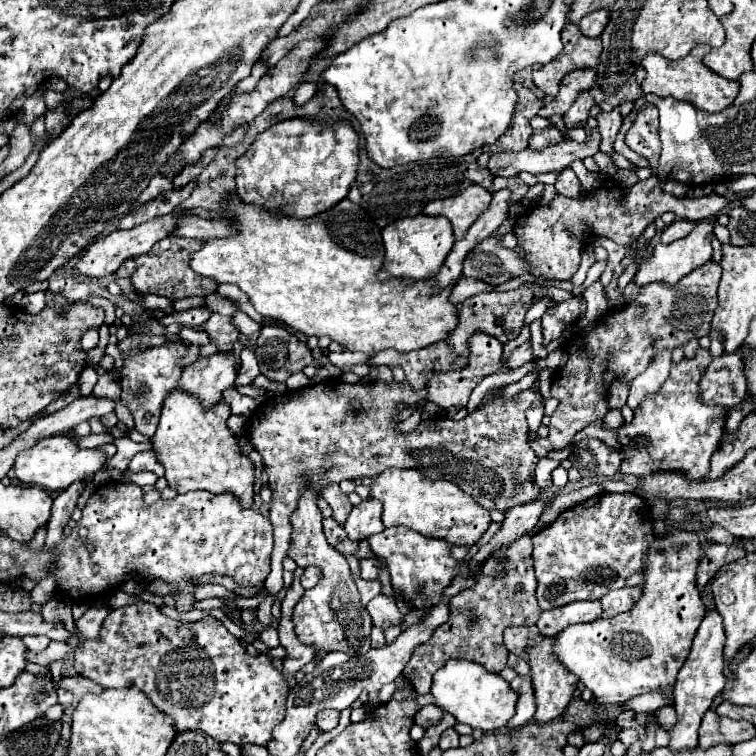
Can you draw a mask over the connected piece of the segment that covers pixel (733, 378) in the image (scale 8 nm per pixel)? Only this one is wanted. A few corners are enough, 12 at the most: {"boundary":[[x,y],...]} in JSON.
{"boundary":[[741,356],[713,358],[699,388],[705,404],[733,408],[747,394]]}

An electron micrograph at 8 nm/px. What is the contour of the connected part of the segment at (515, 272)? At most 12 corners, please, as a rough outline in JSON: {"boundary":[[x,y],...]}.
{"boundary":[[489,236],[471,250],[463,276],[497,286],[525,270],[527,258]]}

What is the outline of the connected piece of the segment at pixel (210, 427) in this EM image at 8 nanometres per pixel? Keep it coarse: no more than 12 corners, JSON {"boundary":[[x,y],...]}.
{"boundary":[[185,390],[163,400],[151,438],[175,492],[253,504],[255,468],[229,406]]}

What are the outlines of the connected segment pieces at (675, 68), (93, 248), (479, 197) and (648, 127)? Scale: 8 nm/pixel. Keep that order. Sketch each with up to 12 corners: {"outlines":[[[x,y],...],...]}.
{"outlines":[[[695,46],[671,62],[645,54],[645,94],[691,102],[707,112],[725,110],[739,82],[711,72]],[[175,214],[95,240],[73,272],[103,278],[169,236]],[[481,186],[429,202],[421,214],[439,214],[463,238],[491,202]],[[655,104],[639,108],[627,146],[657,168],[661,152]]]}

